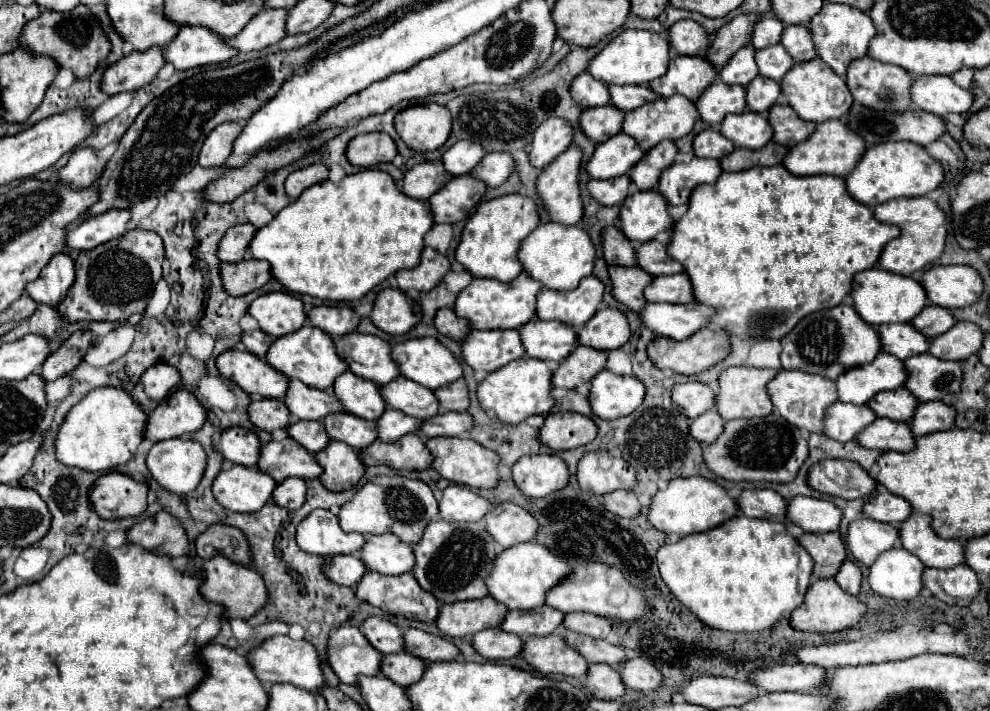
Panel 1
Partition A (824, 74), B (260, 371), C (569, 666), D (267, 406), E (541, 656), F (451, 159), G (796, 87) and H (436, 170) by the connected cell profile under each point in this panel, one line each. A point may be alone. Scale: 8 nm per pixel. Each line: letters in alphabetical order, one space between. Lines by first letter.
A G
B
C E
D
F
H

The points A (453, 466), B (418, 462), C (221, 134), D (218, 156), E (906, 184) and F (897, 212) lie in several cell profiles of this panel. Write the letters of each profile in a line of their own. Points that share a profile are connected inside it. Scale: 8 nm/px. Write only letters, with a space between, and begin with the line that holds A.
A
B
C D
E
F

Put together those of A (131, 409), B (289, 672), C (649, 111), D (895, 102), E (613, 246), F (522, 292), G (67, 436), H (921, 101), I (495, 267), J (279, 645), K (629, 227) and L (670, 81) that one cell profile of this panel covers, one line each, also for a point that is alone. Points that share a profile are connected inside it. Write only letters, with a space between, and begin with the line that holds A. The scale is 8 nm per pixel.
A G
B J
C
D
E
F
H
I
K
L

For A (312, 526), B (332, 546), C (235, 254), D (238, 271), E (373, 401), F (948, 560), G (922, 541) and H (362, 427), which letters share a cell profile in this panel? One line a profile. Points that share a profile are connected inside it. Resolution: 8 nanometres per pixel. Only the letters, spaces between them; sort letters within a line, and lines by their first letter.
A B
C
D
E
F G
H

